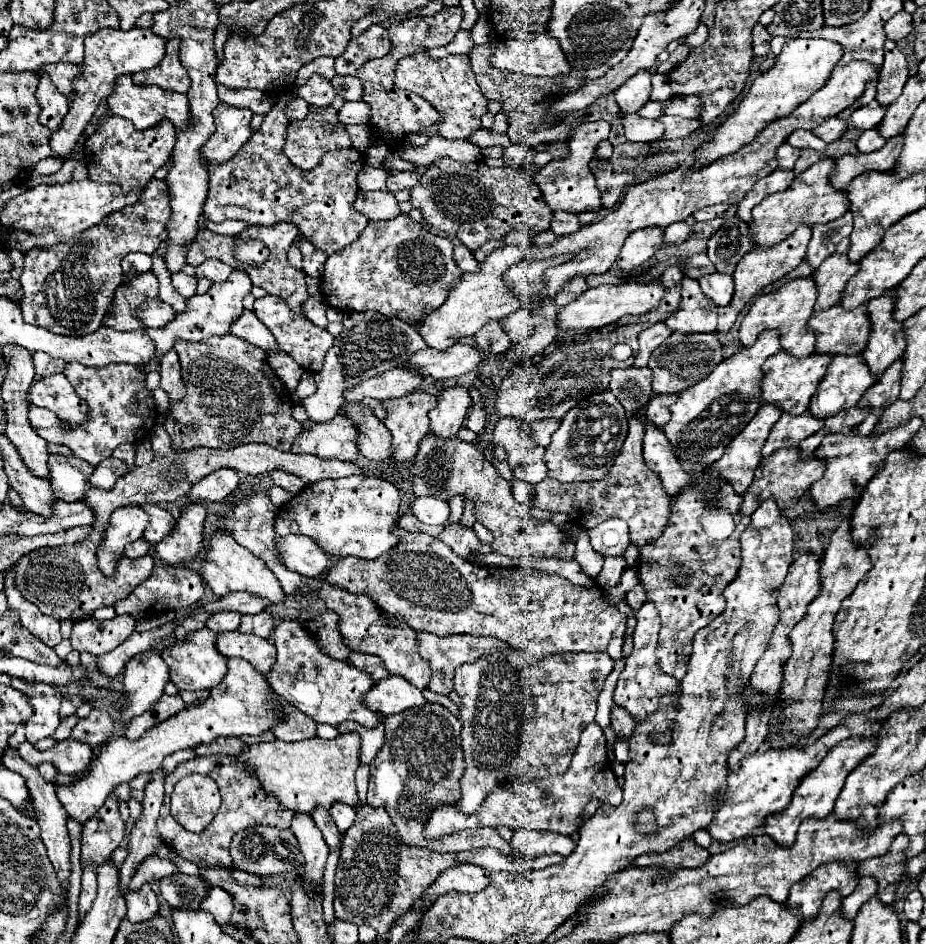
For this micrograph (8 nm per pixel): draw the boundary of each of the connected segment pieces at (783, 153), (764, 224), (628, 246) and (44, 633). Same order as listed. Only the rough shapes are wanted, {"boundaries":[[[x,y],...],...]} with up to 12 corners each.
{"boundaries":[[[790,144],[778,148],[778,166],[794,168],[798,156],[798,148]],[[834,160],[796,176],[752,210],[756,246],[772,248],[800,224],[840,218],[850,202],[830,186]],[[664,228],[630,234],[616,266],[630,272],[664,246]],[[6,572],[4,588],[10,608],[20,622],[54,647],[61,642],[60,622],[42,614],[14,586],[14,572]]]}

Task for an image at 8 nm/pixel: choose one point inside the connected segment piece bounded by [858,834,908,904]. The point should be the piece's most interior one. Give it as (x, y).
(890, 869)

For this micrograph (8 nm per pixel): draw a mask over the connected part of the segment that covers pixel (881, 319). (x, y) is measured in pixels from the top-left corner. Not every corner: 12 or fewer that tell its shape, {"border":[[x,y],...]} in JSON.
{"border":[[894,290],[870,300],[870,336],[862,358],[880,378],[906,346],[894,320]]}

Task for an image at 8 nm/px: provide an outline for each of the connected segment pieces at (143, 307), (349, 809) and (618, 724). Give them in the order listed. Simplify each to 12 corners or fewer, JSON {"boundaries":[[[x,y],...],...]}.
{"boundaries":[[[160,298],[140,304],[134,316],[148,328],[162,328],[174,320]],[[334,802],[330,808],[338,830],[346,832],[354,822],[354,806]],[[614,706],[610,726],[618,736],[634,732],[634,718],[622,706]]]}

